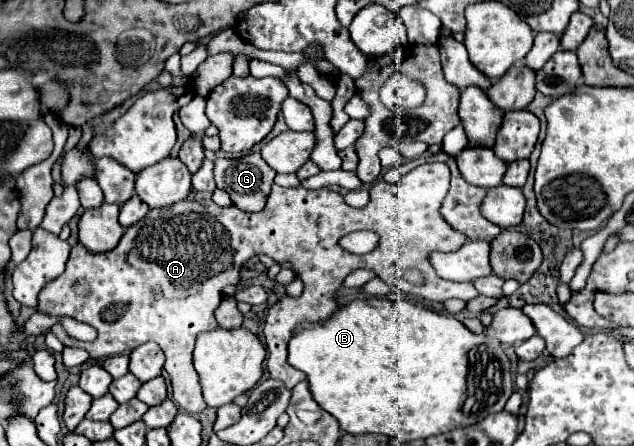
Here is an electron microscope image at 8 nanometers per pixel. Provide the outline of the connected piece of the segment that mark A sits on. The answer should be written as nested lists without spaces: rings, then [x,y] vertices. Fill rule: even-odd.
[[[425,163],[425,165],[419,165],[417,169],[409,171],[403,177],[403,183],[399,183],[399,185],[391,185],[387,181],[373,183],[371,189],[369,189],[371,201],[363,209],[349,207],[343,201],[343,197],[339,193],[331,191],[331,189],[309,191],[301,185],[295,187],[295,189],[285,189],[285,187],[273,185],[271,195],[267,197],[267,205],[259,213],[245,213],[245,211],[237,209],[235,205],[219,207],[211,199],[207,199],[207,201],[183,199],[183,201],[179,201],[175,205],[169,205],[169,207],[151,209],[139,223],[131,225],[123,233],[119,245],[111,251],[93,255],[93,253],[85,251],[83,245],[77,243],[71,249],[67,267],[61,273],[61,277],[51,281],[41,291],[37,309],[41,313],[47,313],[47,315],[75,315],[77,321],[93,325],[99,333],[97,341],[93,341],[93,343],[79,343],[79,341],[71,339],[63,331],[61,325],[55,325],[51,329],[51,333],[65,347],[85,349],[89,353],[89,359],[93,359],[93,361],[107,359],[107,357],[113,357],[113,355],[121,355],[123,351],[133,351],[137,345],[147,343],[147,341],[157,343],[167,357],[167,373],[171,377],[173,397],[175,397],[177,405],[181,409],[185,409],[187,413],[197,415],[203,409],[207,409],[207,405],[203,401],[199,375],[197,375],[197,371],[193,367],[193,361],[191,361],[195,339],[197,339],[199,333],[213,331],[217,327],[213,311],[223,301],[223,289],[227,285],[237,285],[241,281],[239,271],[241,271],[243,263],[253,255],[265,253],[265,255],[273,257],[277,263],[291,263],[295,275],[299,275],[299,279],[304,284],[302,295],[297,298],[285,296],[268,309],[263,328],[267,353],[269,353],[267,371],[273,379],[283,381],[287,389],[293,389],[301,379],[305,379],[305,373],[291,367],[287,363],[287,357],[285,357],[287,355],[287,343],[293,335],[293,329],[299,323],[305,323],[305,321],[309,321],[309,323],[327,321],[339,307],[337,301],[335,301],[335,293],[343,285],[343,279],[351,271],[355,271],[359,267],[373,269],[393,289],[397,287],[403,293],[417,295],[417,297],[423,297],[423,299],[427,297],[427,301],[441,301],[443,303],[443,301],[453,299],[453,297],[463,299],[463,301],[471,301],[473,297],[479,295],[473,285],[453,283],[453,281],[445,281],[445,279],[437,277],[437,273],[433,271],[433,267],[427,259],[427,255],[433,249],[455,251],[467,241],[467,237],[461,235],[459,231],[455,231],[453,227],[449,227],[439,213],[439,207],[441,207],[441,203],[447,195],[447,189],[449,189],[449,167],[445,163]],[[359,229],[375,231],[379,235],[379,245],[365,255],[347,253],[339,245],[339,239],[343,235],[347,235],[351,231],[359,231]],[[405,269],[417,269],[423,275],[423,285],[407,283],[401,277],[401,271],[405,271]]]

